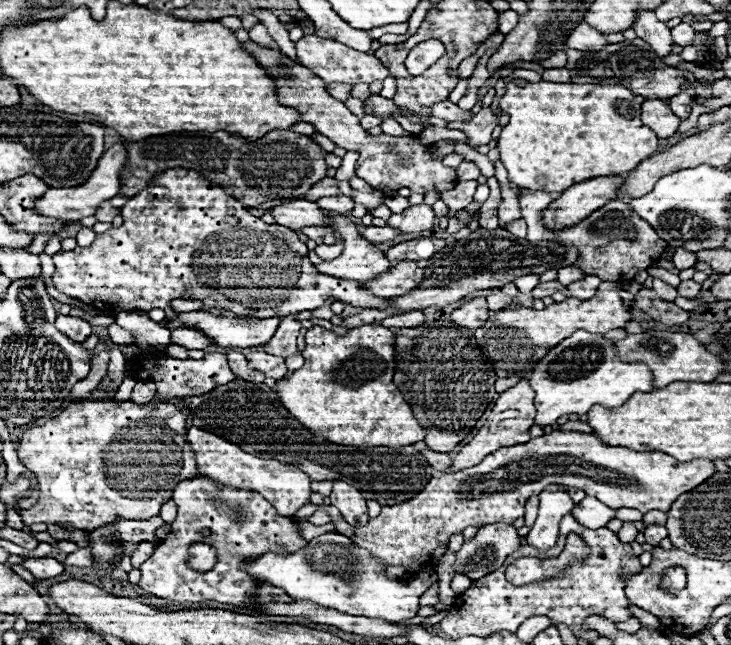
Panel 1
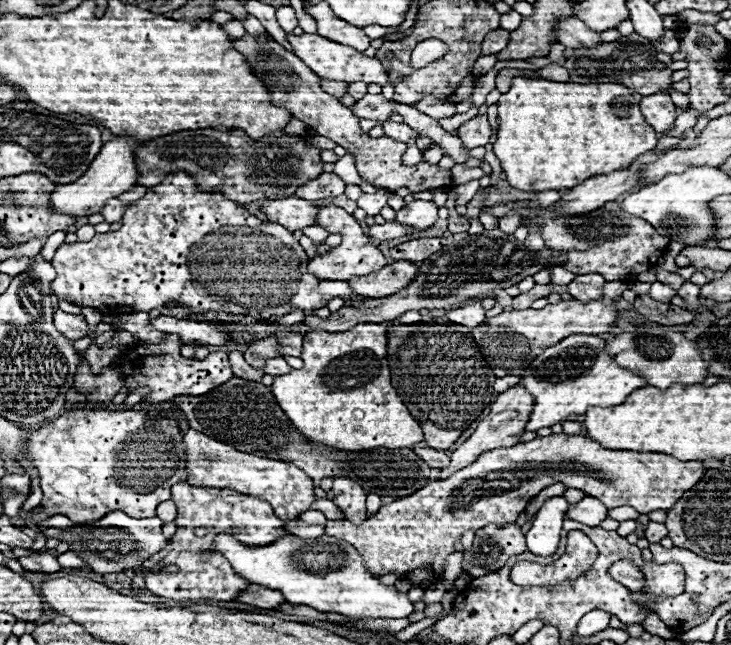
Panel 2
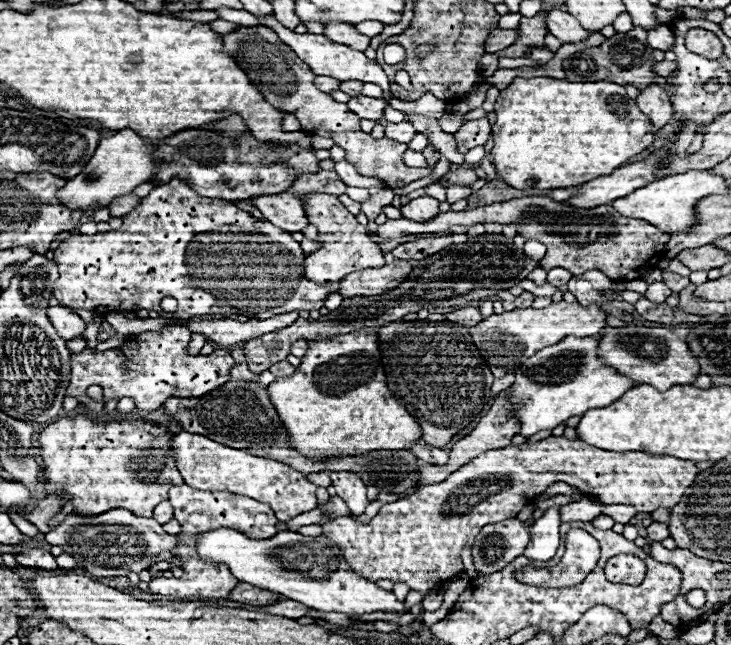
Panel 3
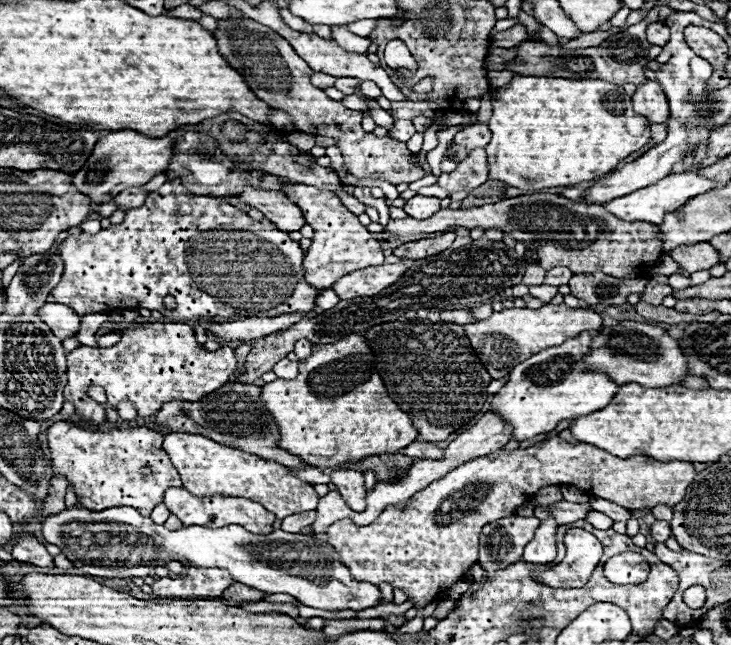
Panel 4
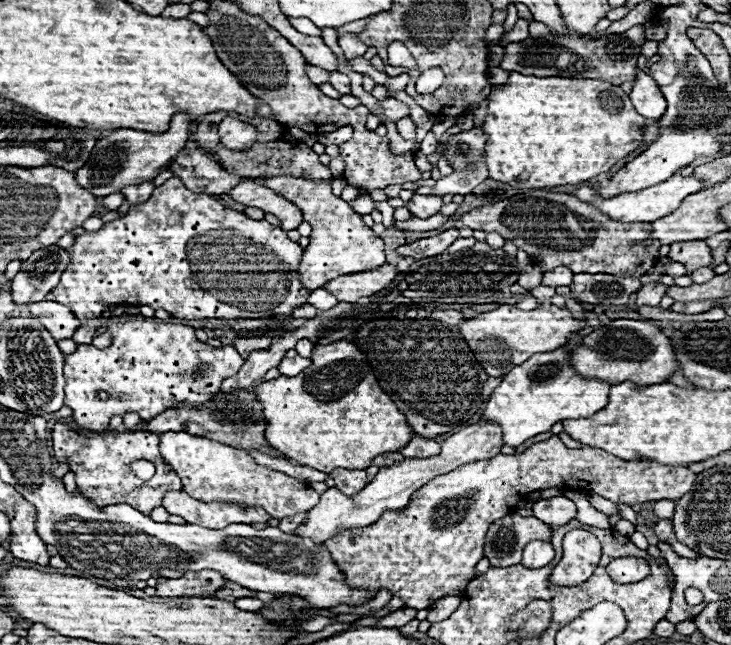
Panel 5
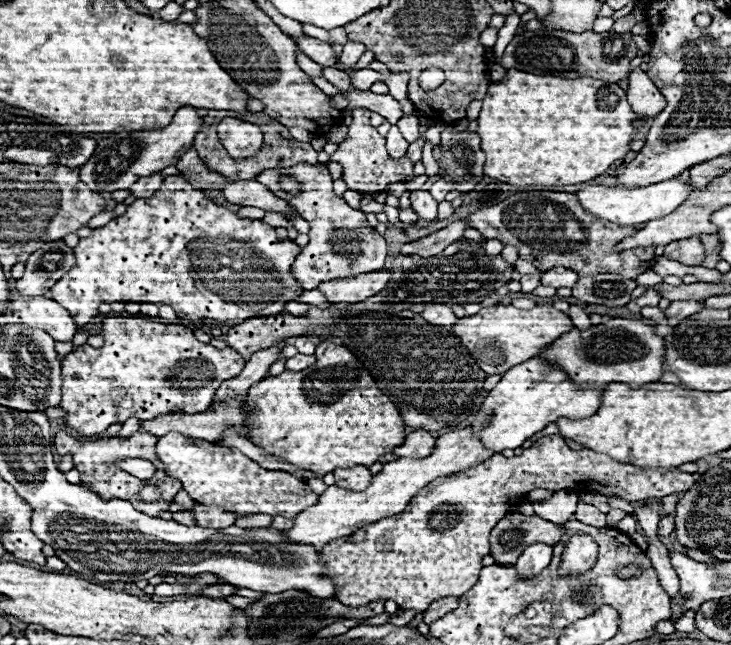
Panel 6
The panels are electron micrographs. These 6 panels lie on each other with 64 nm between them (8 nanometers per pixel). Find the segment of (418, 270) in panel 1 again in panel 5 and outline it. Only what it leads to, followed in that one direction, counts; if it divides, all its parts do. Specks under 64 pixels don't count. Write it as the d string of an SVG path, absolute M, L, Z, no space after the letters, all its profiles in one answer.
M384 264L376 270L364 270L360 274L346 274L336 278L334 282L328 282L324 288L332 292L340 302L356 302L356 298L362 296L374 296L376 292L384 290L396 276L398 268Z

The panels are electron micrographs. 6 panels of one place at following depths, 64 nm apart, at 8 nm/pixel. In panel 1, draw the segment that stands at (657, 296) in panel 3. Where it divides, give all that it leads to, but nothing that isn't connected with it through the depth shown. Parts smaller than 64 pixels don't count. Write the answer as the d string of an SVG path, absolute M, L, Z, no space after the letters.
M654 278L654 292L656 292L662 300L668 300L668 302L674 302L674 298L678 296L678 292L676 292L674 286L670 286L670 284L666 284L666 282L658 280L658 278Z

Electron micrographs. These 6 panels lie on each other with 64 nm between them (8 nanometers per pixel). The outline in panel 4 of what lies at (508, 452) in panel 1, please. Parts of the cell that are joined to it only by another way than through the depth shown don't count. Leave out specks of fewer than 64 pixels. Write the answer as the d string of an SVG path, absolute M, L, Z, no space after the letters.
M556 436L542 440L530 448L502 448L488 456L474 458L474 462L458 466L444 478L416 492L408 502L400 506L388 506L372 524L356 526L354 522L334 522L326 534L330 534L328 544L334 546L334 550L342 558L342 564L350 568L354 578L366 580L376 586L380 582L390 582L394 588L402 588L416 608L424 608L428 602L436 600L440 592L448 590L450 584L462 580L462 576L478 560L478 536L482 526L496 522L504 516L514 516L516 508L520 508L528 496L536 494L546 486L570 484L630 510L652 510L658 504L674 506L676 502L680 502L684 498L684 490L692 484L694 476L696 470L690 462L656 462L654 458L644 458L644 454L634 454L632 458L616 458L596 446L574 446Z

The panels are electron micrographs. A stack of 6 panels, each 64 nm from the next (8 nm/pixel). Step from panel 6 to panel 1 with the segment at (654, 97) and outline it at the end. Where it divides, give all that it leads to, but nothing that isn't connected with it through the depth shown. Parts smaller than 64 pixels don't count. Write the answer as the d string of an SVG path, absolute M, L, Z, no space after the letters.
M646 100L642 104L642 122L652 128L660 138L672 138L678 134L680 118L672 114L664 100Z

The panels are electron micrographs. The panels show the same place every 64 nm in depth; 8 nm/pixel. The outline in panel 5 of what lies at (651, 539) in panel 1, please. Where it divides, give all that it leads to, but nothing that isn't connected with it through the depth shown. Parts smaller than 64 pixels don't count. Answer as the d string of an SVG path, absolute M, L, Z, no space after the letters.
M658 520L654 526L654 534L658 540L668 540L668 536L672 534L672 522L670 520Z

